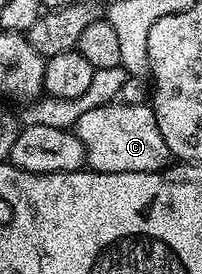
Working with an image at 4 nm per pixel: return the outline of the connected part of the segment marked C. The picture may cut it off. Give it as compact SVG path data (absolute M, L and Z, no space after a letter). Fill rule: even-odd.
M150 103L118 105L119 112L87 112L79 116L73 125L73 131L87 151L86 167L92 172L161 172L172 163L173 157L169 146L165 146L165 138L161 138L161 130L157 127L155 112Z

